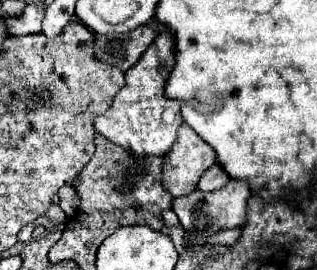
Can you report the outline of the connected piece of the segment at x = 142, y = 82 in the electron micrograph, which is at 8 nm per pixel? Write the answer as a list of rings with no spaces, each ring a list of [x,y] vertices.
[[[169,30],[161,32],[157,40],[145,50],[141,60],[125,72],[125,86],[115,94],[113,104],[109,110],[95,118],[95,130],[97,134],[105,136],[113,144],[123,146],[125,150],[141,156],[163,156],[173,142],[177,140],[177,128],[183,122],[181,118],[181,102],[179,100],[167,100],[165,98],[165,80],[171,74],[175,66],[175,42],[173,34]]]

